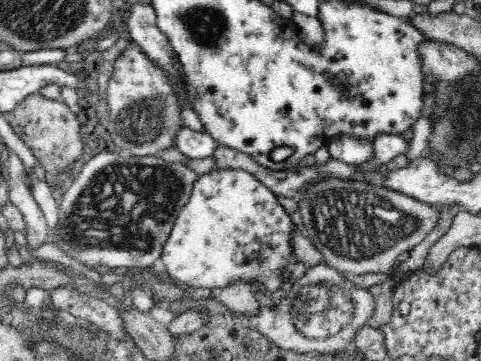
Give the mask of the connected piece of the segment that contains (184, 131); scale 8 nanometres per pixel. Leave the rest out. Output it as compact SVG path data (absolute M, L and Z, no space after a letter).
M184 125L177 128L173 146L190 159L211 157L215 153L215 149L219 147L215 139L211 138L209 134L203 134Z

